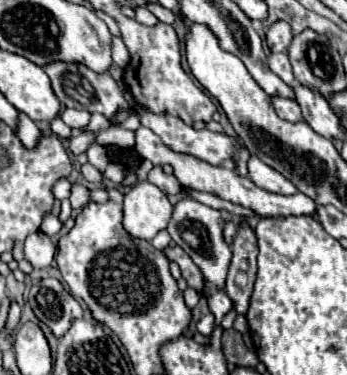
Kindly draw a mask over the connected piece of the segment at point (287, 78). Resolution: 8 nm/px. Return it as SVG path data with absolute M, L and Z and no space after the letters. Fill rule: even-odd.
M269 54L269 68L285 82L285 84L293 84L293 70L291 70L291 62L287 54Z

